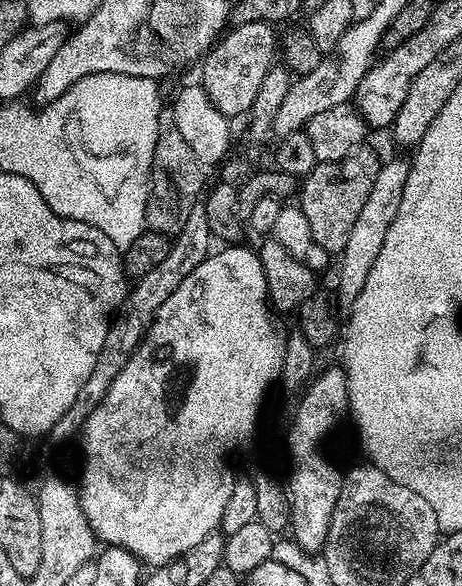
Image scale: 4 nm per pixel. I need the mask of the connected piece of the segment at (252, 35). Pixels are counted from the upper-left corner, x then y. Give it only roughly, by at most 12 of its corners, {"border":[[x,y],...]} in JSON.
{"border":[[267,21],[233,25],[200,62],[225,117],[252,110],[275,64]]}

